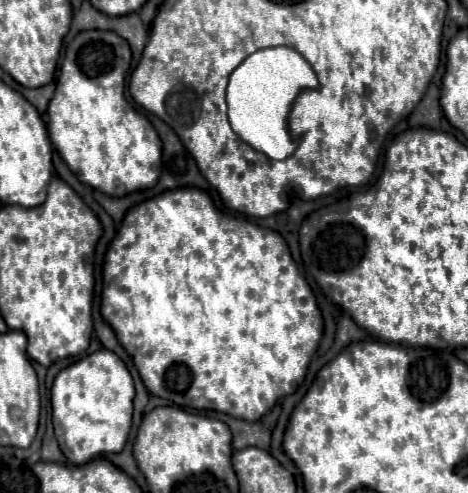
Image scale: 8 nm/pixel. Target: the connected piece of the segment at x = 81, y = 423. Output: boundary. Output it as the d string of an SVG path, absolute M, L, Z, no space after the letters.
M99 349L59 371L51 387L51 407L55 437L67 461L83 465L101 453L119 453L131 429L133 397L133 379L113 351Z

